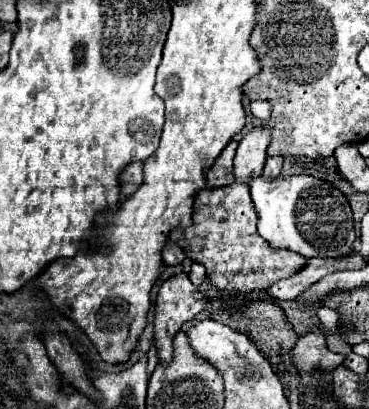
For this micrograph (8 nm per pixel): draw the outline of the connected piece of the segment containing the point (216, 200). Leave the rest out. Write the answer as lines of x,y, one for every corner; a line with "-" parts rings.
234,181
224,187
202,187
194,199
192,225
176,227
170,231
170,241
184,249
184,253
200,261
206,267
208,277
218,289
226,291
252,291
266,289
272,283
296,275
306,257
288,249
274,249
256,231
256,211
250,201
250,191
246,183

